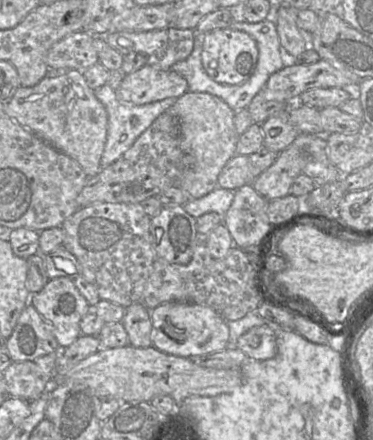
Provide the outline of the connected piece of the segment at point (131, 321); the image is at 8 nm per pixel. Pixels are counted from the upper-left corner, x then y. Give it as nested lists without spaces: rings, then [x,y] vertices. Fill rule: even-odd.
[[[135,302],[125,309],[122,325],[128,335],[129,344],[136,348],[152,345],[150,311],[142,303]]]

